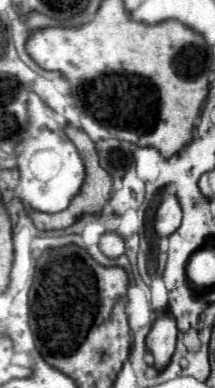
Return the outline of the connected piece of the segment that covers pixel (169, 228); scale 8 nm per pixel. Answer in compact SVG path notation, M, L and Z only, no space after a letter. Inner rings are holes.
M169 193L157 209L155 229L159 237L171 235L181 225L181 205L173 193Z

